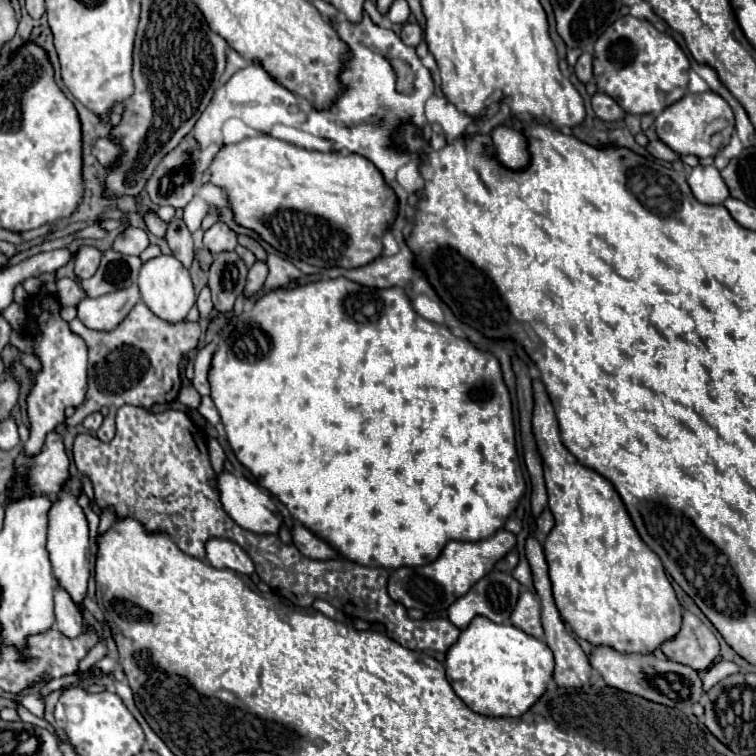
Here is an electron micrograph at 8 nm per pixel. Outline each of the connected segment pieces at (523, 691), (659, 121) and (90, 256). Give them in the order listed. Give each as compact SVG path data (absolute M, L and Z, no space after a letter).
M476 617L446 653L446 675L456 695L486 717L520 717L546 691L554 675L554 657L548 645L514 625L496 625Z
M706 91L706 93L686 93L680 101L672 103L668 109L664 109L658 117L656 117L656 133L658 137L678 155L695 155L698 158L706 158L715 156L715 154L723 147L723 144L713 147L710 144L711 136L714 133L720 133L722 130L715 130L714 127L706 128L712 122L723 122L726 131L724 137L728 139L732 126L734 125L734 113L730 109L730 105L724 101L724 97L720 97L714 91Z
M80 247L76 253L78 259L78 267L74 267L74 273L78 279L88 279L92 277L92 273L96 273L96 269L100 267L100 257L102 253L94 247Z

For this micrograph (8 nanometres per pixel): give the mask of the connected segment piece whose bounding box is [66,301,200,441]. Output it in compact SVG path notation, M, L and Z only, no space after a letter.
M142 301L126 315L126 319L112 331L94 331L88 329L80 319L70 321L70 329L84 337L88 345L88 393L84 405L76 409L72 417L66 419L66 427L80 425L90 413L108 407L110 413L98 429L98 439L112 441L116 435L116 409L130 403L152 407L154 403L174 401L178 397L182 379L180 379L180 363L182 359L198 347L200 325L182 321L178 325L170 325L158 319Z

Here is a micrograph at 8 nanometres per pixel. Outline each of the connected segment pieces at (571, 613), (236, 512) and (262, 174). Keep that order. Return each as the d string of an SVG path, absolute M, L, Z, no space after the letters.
M534 381L534 401L532 427L538 451L544 459L548 505L556 519L554 529L544 541L556 607L564 623L592 647L612 645L612 649L620 649L620 653L654 653L660 649L660 645L664 645L664 641L668 641L668 637L676 637L682 625L682 607L664 573L662 561L636 533L614 485L600 473L580 465L576 457L564 447L554 409L542 381Z
M224 471L218 475L218 491L226 513L242 529L260 535L280 531L282 515L276 501L246 477Z
M270 135L220 147L210 165L210 183L224 189L238 225L252 229L278 253L316 267L352 269L374 261L382 251L382 233L396 215L396 195L368 159L356 153L308 151Z

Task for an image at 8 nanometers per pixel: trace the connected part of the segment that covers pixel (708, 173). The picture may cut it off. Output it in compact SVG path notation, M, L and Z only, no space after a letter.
M714 165L694 167L688 177L688 185L690 185L694 197L700 203L708 203L708 205L722 203L730 195L728 187L724 185L724 179L720 177L720 171Z

